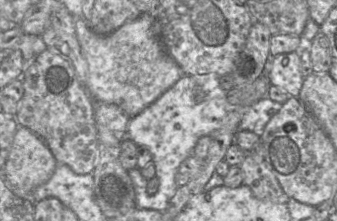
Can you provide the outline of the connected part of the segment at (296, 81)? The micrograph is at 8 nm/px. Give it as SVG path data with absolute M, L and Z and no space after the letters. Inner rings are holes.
M299 52L272 56L267 63L266 74L271 85L277 86L292 97L298 97L304 80Z

